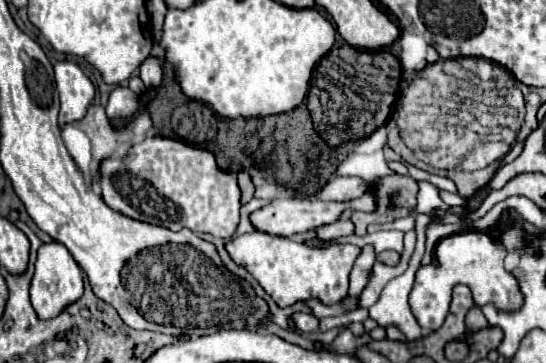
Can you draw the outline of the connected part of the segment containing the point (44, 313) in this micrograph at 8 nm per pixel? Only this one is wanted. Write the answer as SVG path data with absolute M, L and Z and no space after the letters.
M53 241L41 245L37 253L35 263L35 275L31 281L31 303L39 319L53 319L61 313L61 309L67 309L69 305L77 303L83 293L83 271L77 265L77 261L71 257L71 253L65 249L65 245Z

